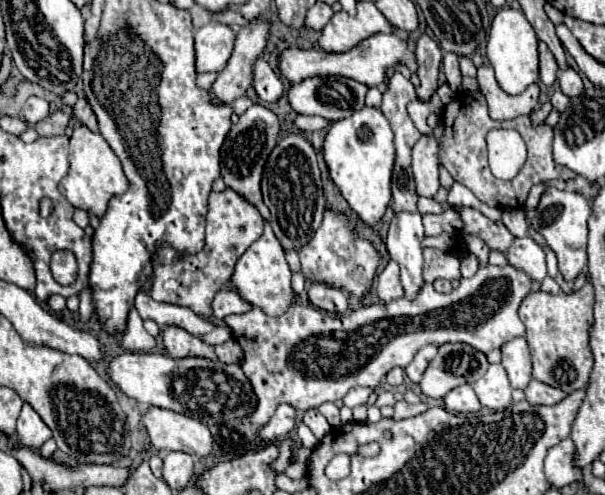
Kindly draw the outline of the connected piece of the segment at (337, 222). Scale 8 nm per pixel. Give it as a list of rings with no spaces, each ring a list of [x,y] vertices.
[[[332,208],[324,212],[324,222],[316,230],[314,238],[304,244],[298,250],[300,264],[302,264],[302,274],[306,280],[312,282],[322,282],[332,288],[342,288],[356,298],[362,298],[364,294],[370,292],[372,280],[376,276],[376,270],[380,266],[380,254],[372,246],[372,242],[360,238],[350,226],[348,226],[348,216],[340,214]]]

